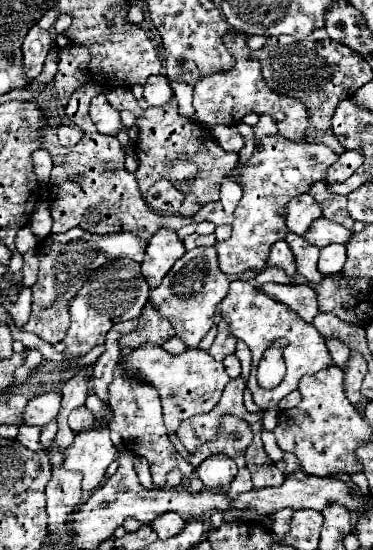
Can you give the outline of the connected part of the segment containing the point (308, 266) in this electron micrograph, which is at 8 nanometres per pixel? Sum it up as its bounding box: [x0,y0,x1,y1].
[284,233,324,289]

